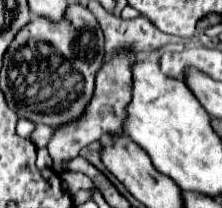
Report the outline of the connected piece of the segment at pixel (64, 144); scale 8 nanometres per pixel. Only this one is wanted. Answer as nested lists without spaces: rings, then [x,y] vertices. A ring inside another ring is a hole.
[[[118,54],[118,56],[114,56],[114,60],[110,64],[104,64],[96,74],[94,96],[92,96],[90,104],[86,106],[86,116],[82,116],[82,120],[74,120],[74,124],[66,124],[66,128],[54,128],[54,134],[48,142],[48,152],[54,160],[56,172],[62,170],[64,160],[76,158],[84,146],[100,140],[106,132],[108,134],[124,132],[122,120],[126,118],[126,104],[130,102],[130,82],[132,82],[130,64],[132,64],[132,58],[126,54]]]

